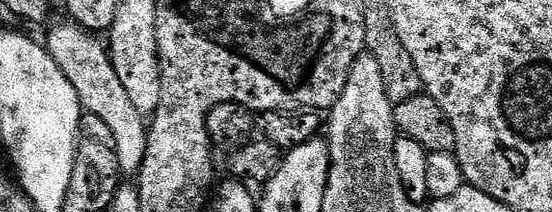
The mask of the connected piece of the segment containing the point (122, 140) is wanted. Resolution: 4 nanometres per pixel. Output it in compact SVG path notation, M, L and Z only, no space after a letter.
M74 24L59 25L45 40L45 48L61 67L61 71L73 83L84 110L100 117L107 124L106 132L113 138L115 152L119 154L119 167L124 174L142 170L143 160L147 157L148 126L145 117L130 102L129 95L121 80L118 79L111 62L111 54L98 36Z

